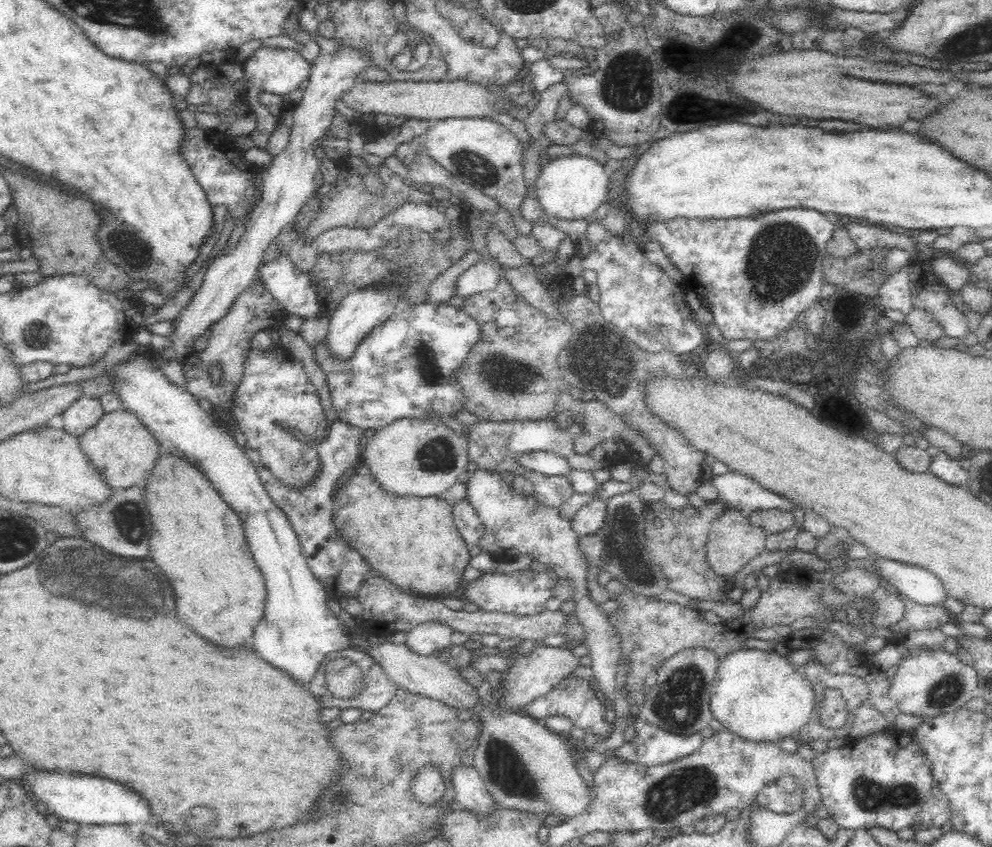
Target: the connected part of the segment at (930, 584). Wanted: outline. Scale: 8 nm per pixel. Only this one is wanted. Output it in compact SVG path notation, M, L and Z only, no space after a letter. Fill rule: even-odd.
M872 556L872 566L884 580L888 580L904 596L908 596L918 604L946 602L948 592L940 584L938 576L926 568L880 556Z

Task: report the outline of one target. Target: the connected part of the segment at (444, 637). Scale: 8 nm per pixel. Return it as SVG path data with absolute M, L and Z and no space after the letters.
M440 622L418 624L406 634L406 646L420 656L442 654L452 646L452 634L454 630L450 630L446 624Z

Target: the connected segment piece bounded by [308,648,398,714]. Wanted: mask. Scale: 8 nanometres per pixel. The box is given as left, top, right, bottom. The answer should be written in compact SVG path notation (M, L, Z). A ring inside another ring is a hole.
M348 648L348 650L338 650L338 652L328 652L326 656L324 656L324 660L320 662L320 668L318 668L318 672L310 678L310 684L308 684L308 688L310 688L310 692L320 700L320 704L324 706L324 708L342 708L342 710L346 710L346 708L358 708L358 710L368 710L368 712L378 712L382 706L386 706L394 696L396 696L396 690L398 690L398 686L384 674L384 670L380 668L380 664L372 658L372 654L370 652L358 652L358 650L352 650L352 648ZM334 658L350 658L350 660L354 660L356 664L358 664L358 668L360 668L360 672L362 672L362 690L356 694L356 696L352 696L352 698L336 698L336 696L332 696L332 692L330 692L330 688L328 688L328 682L326 682L326 664L330 662L330 660L334 660Z

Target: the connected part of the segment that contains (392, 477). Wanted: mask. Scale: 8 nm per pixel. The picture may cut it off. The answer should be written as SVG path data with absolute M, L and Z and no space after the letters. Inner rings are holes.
M394 420L380 432L376 430L366 448L362 448L362 466L366 464L382 490L394 496L438 498L458 482L458 474L466 472L470 462L468 448L468 440L442 422Z

